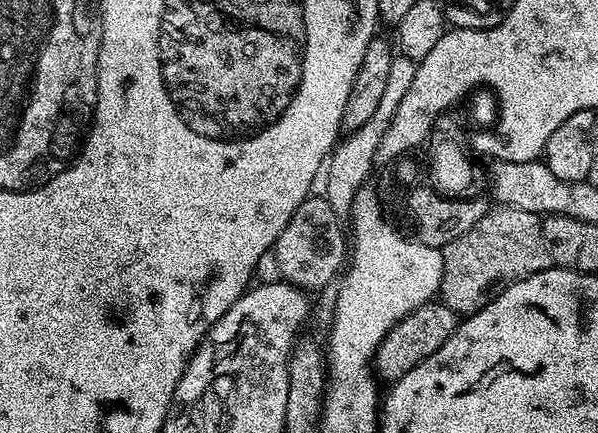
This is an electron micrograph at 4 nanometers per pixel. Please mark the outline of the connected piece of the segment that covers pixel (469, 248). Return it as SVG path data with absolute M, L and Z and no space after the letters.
M500 204L490 208L475 228L463 232L463 236L441 250L448 274L441 281L439 301L458 316L468 316L491 304L511 284L552 267L553 257L549 255L541 224L538 215L523 212L523 208Z

